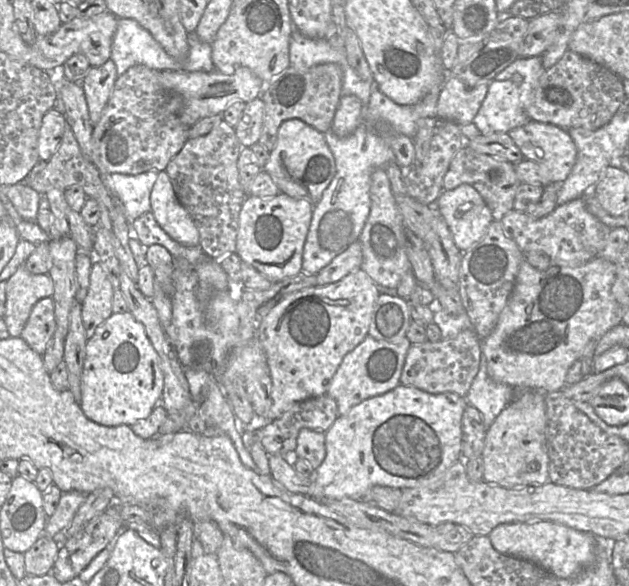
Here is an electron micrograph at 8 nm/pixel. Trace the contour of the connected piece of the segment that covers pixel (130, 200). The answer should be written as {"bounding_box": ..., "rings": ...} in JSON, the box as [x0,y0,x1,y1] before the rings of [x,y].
{"bounding_box":[104,170,159,223],"rings":[[[150,170],[140,174],[104,174],[106,184],[121,200],[124,213],[130,223],[142,214],[151,211],[150,194],[158,172],[159,170]]]}

